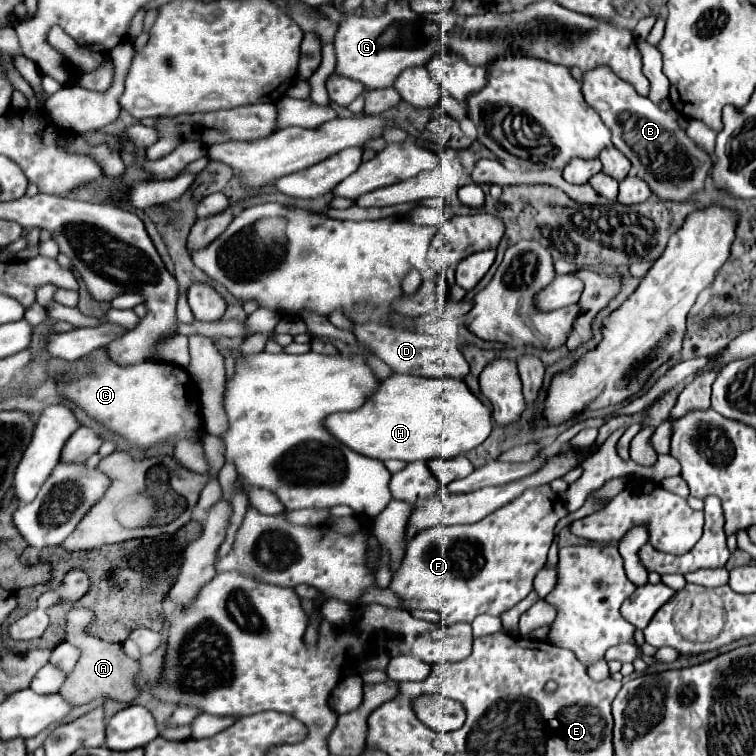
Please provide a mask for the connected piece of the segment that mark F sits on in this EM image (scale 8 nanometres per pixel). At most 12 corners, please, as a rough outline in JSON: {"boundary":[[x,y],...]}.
{"boundary":[[526,489],[470,525],[424,529],[390,581],[444,625],[532,591],[568,511]]}

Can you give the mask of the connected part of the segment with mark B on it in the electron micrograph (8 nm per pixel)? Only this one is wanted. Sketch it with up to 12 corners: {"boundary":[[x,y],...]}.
{"boundary":[[608,67],[586,103],[664,201],[704,191],[712,157]]}

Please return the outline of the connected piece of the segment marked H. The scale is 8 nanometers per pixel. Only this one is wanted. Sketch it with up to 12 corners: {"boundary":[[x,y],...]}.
{"boundary":[[394,373],[322,425],[378,461],[464,455],[490,411],[452,377]]}

